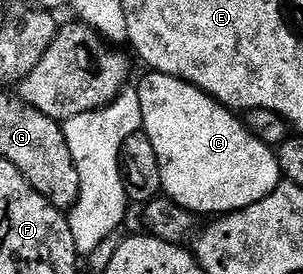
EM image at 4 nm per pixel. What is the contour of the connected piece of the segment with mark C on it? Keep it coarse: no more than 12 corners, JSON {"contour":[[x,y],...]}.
{"contour":[[149,71],[135,88],[164,196],[251,207],[283,178],[234,110]]}

